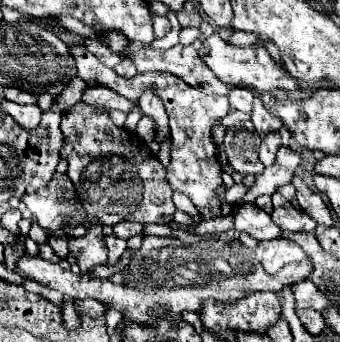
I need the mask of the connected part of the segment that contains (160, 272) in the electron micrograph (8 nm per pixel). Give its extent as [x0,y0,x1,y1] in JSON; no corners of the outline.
[16,236,312,322]

